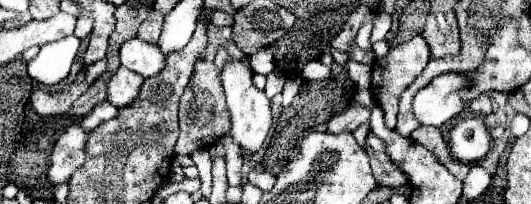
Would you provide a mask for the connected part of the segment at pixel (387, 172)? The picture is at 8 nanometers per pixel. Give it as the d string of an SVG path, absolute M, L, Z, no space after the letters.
M369 132L369 136L367 136L365 150L367 150L369 162L371 162L373 176L375 176L379 186L399 188L399 186L407 186L409 184L407 174L403 174L403 170L399 170L399 166L395 166L391 162L391 156L387 154L387 150L383 146L383 140L377 138L373 132Z

